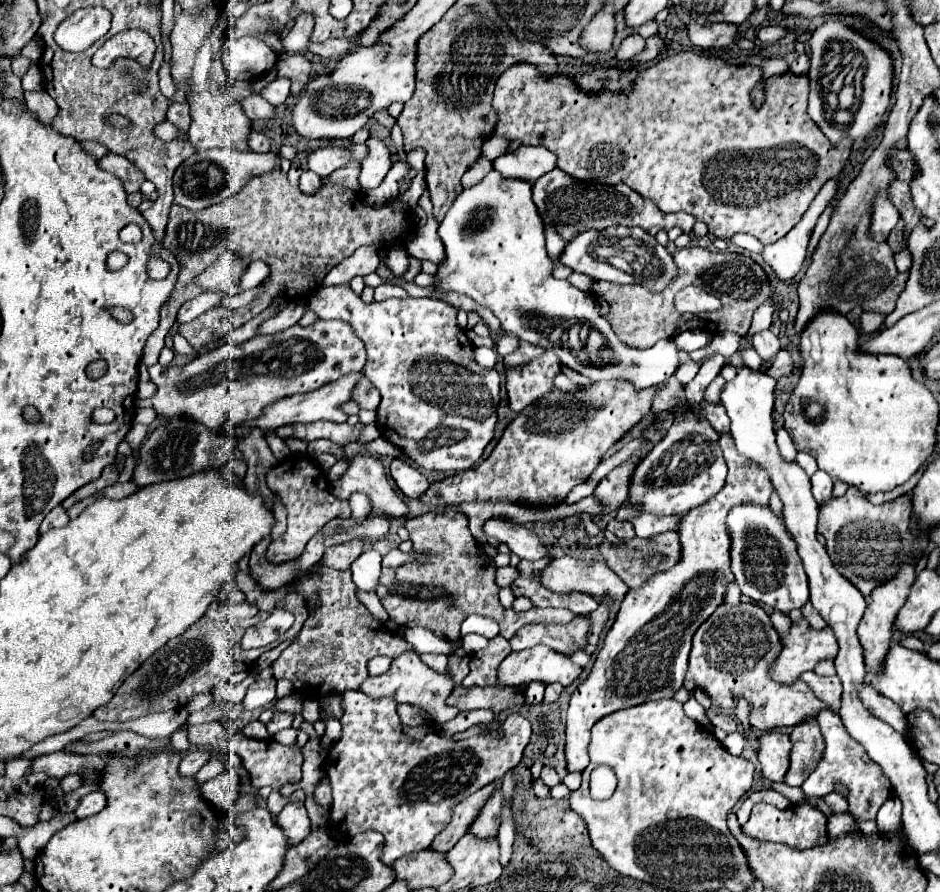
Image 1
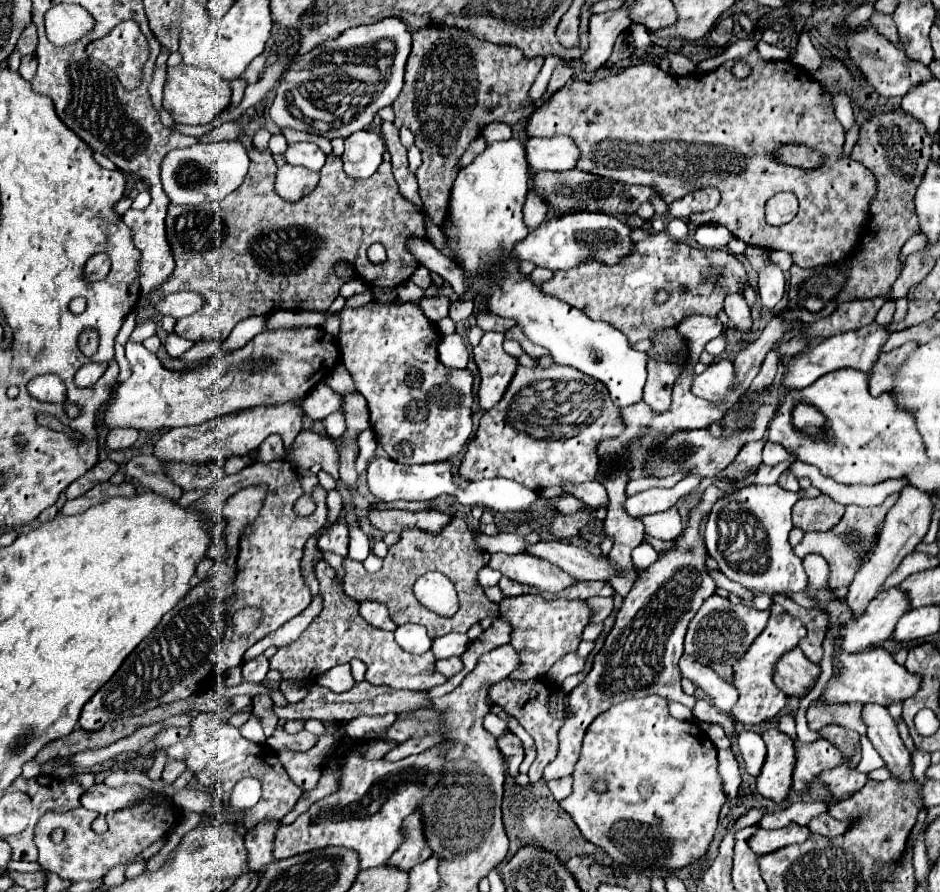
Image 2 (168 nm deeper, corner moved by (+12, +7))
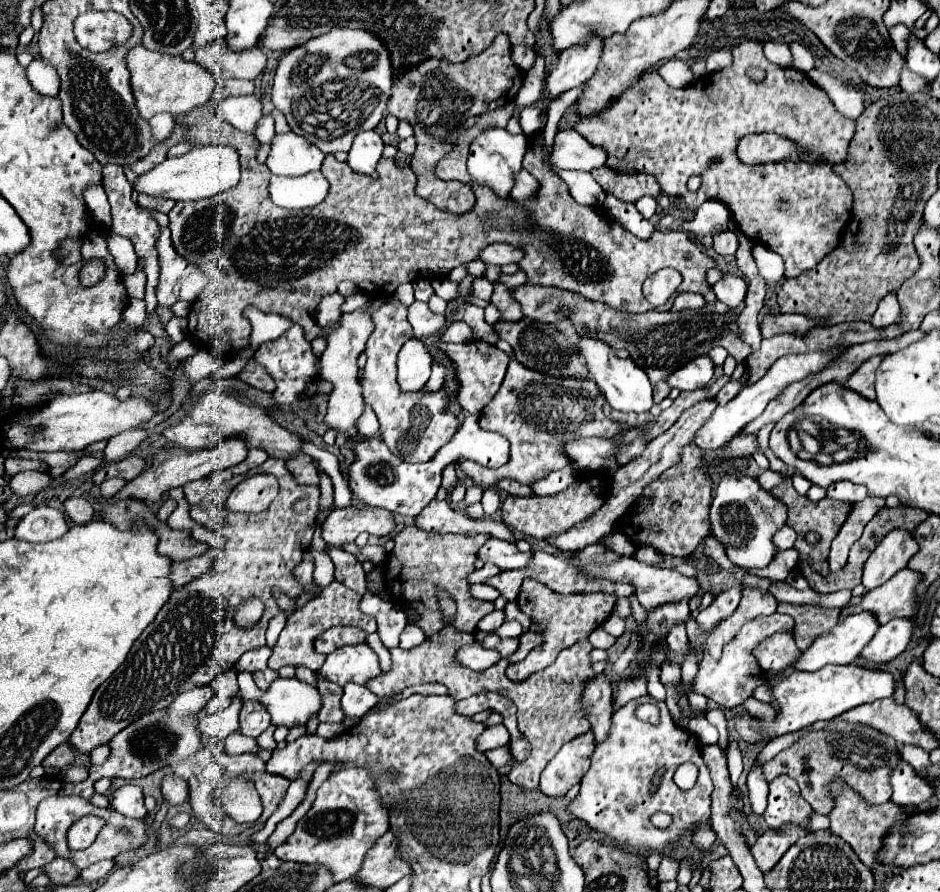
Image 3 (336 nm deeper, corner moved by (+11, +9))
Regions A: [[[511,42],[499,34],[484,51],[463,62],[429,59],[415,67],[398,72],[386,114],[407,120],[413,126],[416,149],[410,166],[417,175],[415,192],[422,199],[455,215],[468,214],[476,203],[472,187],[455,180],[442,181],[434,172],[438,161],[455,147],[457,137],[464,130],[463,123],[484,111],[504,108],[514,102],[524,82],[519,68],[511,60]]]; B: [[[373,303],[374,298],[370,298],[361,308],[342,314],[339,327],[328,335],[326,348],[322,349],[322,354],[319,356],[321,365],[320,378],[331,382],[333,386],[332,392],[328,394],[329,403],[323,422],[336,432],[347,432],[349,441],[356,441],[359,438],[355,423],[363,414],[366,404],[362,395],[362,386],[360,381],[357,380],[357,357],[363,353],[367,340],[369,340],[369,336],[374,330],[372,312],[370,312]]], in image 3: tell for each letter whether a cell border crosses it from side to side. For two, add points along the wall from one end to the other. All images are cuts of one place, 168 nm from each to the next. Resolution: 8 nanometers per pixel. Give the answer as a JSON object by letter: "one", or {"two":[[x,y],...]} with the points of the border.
{"A":"one","B":"one"}

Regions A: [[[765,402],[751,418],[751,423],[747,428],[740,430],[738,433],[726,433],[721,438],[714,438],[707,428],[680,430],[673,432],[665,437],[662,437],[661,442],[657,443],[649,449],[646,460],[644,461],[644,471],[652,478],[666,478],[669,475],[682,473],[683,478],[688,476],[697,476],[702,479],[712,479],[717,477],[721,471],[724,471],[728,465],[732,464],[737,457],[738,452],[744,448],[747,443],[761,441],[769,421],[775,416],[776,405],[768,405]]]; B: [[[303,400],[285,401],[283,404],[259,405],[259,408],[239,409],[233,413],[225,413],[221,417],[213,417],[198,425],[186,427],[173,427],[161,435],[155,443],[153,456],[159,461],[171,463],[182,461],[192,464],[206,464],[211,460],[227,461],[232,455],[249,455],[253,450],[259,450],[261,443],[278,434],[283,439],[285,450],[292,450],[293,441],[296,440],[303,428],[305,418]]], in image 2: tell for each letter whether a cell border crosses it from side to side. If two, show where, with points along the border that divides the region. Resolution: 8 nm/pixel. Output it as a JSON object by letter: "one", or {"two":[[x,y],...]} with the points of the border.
{"A":"one","B":"one"}

